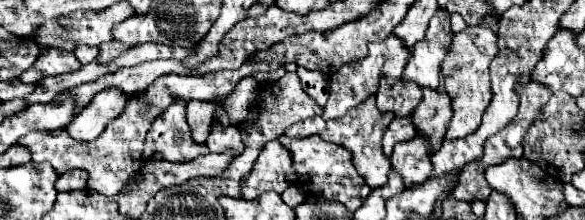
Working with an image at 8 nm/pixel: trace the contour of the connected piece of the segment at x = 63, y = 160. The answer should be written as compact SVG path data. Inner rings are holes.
M264 62L244 64L244 66L240 66L240 70L222 70L222 72L202 74L202 76L164 74L156 82L152 82L152 86L148 90L132 94L128 98L128 104L126 104L124 112L120 114L120 118L112 120L106 126L106 130L100 134L100 138L96 138L92 142L76 142L70 138L70 134L66 130L58 130L58 134L52 130L40 130L40 132L26 134L24 138L20 138L18 144L28 146L28 150L32 152L32 162L36 162L36 164L50 162L58 174L70 172L74 168L86 170L90 174L90 178L88 178L90 190L96 190L106 196L114 196L122 190L124 182L140 170L144 136L150 130L150 124L156 120L156 116L160 116L160 110L164 110L164 106L168 106L168 102L172 102L172 98L184 98L184 102L188 102L192 98L212 100L214 96L228 96L240 78L250 76L256 70L266 72L268 66Z

